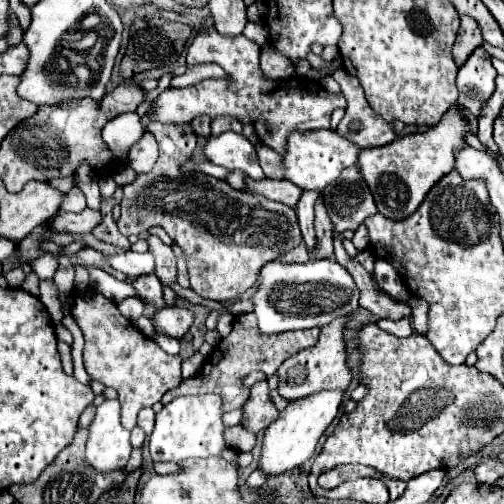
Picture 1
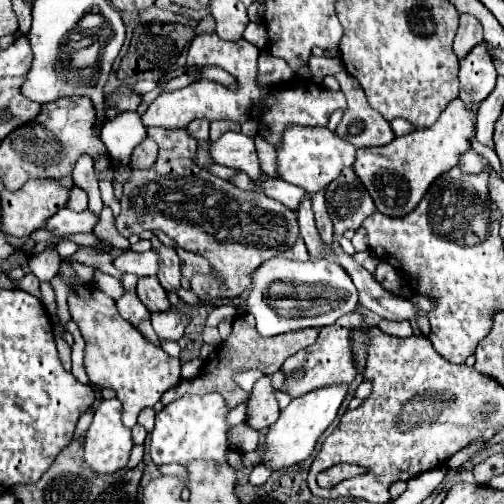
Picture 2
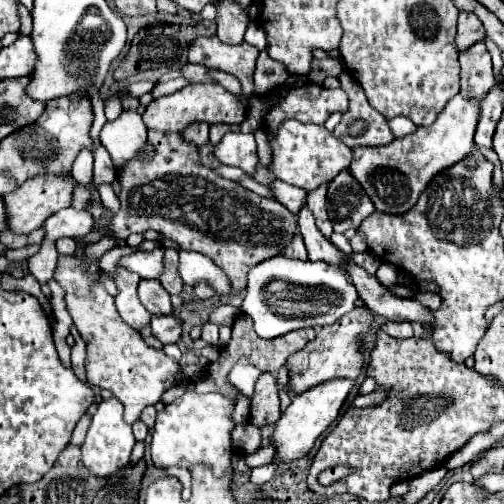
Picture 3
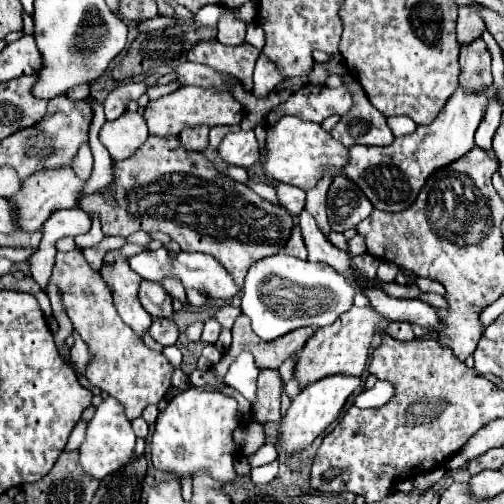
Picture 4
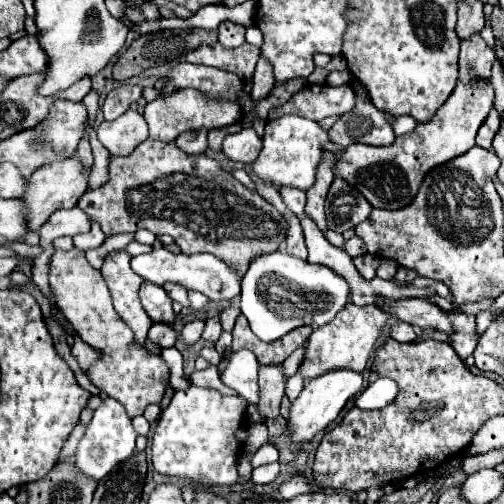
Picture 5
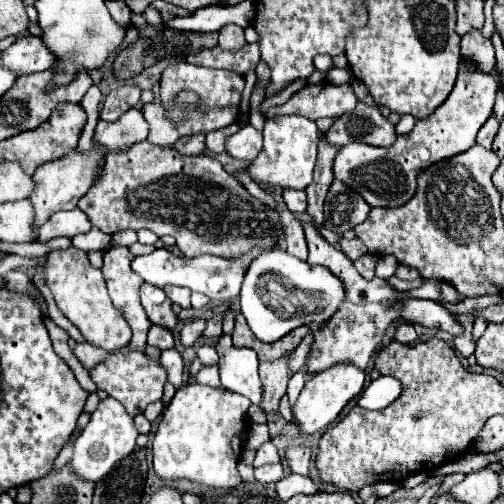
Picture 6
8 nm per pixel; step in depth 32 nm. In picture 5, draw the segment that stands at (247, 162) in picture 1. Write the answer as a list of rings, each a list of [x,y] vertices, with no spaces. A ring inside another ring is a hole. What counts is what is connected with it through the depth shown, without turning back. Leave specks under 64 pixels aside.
[[[242,128],[236,134],[226,136],[224,140],[224,148],[222,152],[236,162],[244,162],[244,164],[252,164],[258,158],[258,152],[262,148],[262,138],[256,134],[256,130],[250,128]]]

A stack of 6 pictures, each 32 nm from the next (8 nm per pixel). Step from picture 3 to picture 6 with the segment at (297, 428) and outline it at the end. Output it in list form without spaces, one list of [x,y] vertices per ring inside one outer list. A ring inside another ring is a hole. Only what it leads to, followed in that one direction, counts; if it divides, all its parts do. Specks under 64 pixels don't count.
[[[340,362],[340,364],[334,364],[332,368],[312,374],[292,408],[292,414],[298,420],[300,434],[314,434],[316,430],[324,430],[328,424],[332,424],[342,412],[342,408],[362,392],[364,378],[366,378],[364,370],[354,366],[352,362]]]

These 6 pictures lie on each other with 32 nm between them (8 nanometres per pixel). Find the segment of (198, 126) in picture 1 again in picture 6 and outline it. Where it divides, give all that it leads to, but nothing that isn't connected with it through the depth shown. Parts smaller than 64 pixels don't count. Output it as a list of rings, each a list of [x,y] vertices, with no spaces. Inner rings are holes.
[[[184,136],[174,144],[174,150],[184,156],[200,156],[204,152],[204,136]]]

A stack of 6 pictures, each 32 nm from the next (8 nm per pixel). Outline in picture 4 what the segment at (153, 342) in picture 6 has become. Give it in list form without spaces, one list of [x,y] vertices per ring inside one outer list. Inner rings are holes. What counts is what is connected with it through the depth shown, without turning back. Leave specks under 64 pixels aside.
[[[154,320],[150,326],[150,336],[162,346],[172,346],[178,340],[178,328],[174,320]]]

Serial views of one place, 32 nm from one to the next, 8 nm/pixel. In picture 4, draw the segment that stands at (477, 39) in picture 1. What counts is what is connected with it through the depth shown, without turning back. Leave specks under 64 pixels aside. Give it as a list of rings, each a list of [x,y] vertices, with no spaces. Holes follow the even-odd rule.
[[[460,6],[458,10],[458,26],[456,26],[456,34],[458,34],[458,42],[466,44],[468,40],[480,36],[486,30],[484,20],[480,16],[480,6]]]

